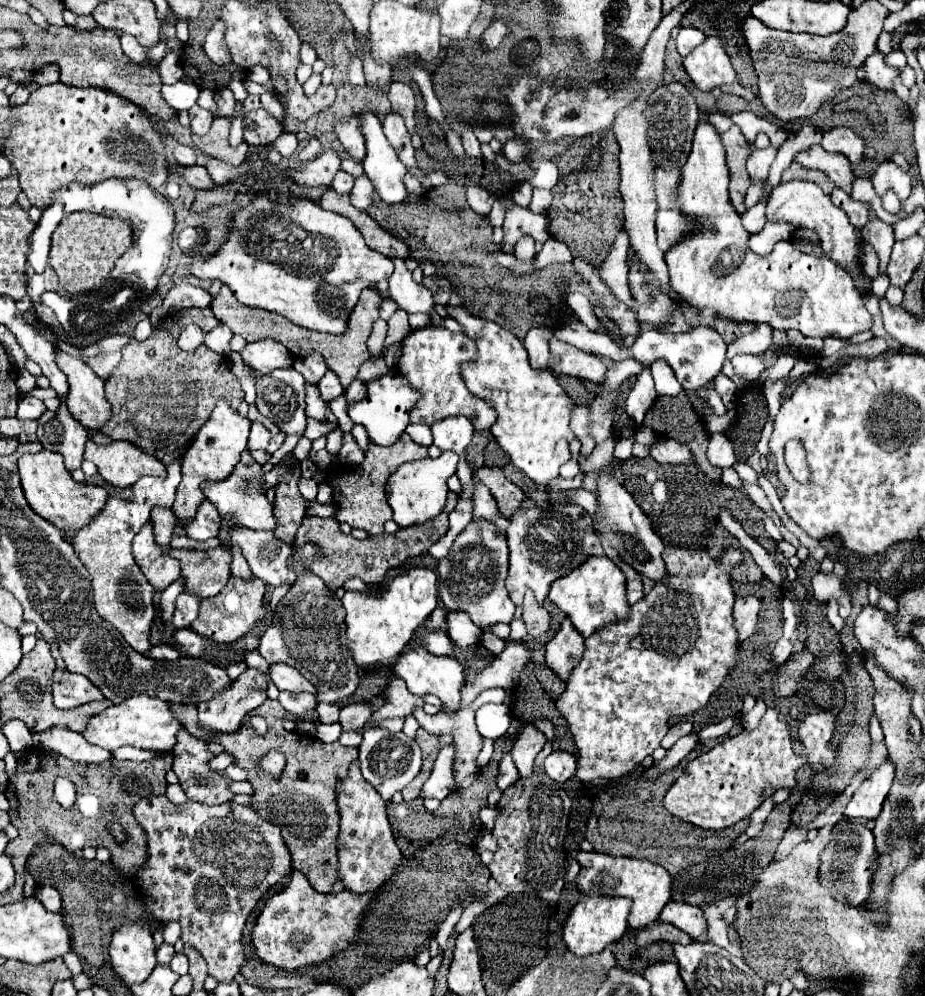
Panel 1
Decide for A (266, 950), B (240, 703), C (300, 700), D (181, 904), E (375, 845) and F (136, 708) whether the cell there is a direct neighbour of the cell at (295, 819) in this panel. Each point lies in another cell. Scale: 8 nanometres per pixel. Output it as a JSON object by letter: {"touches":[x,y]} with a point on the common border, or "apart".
{"A":{"touches":[310,883]},"B":{"touches":[213,732]},"C":{"touches":[281,705]},"D":{"touches":[277,828]},"E":{"touches":[339,819]},"F":{"touches":[175,715]}}

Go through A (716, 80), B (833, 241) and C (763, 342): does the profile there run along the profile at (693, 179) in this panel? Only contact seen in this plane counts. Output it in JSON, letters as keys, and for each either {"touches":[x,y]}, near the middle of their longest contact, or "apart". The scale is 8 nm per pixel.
{"A":"apart","B":{"touches":[835,263]},"C":{"touches":[765,324]}}

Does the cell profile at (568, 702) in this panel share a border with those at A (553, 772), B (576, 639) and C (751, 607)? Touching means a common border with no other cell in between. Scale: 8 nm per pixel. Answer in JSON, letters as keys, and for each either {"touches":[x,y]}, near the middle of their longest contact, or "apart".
{"A":{"touches":[576,764]},"B":{"touches":[579,661]},"C":{"touches":[733,619]}}

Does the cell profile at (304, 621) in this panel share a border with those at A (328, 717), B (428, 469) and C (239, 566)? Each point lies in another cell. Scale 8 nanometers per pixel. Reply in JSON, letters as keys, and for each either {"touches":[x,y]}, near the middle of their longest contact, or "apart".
{"A":{"touches":[329,703]},"B":"apart","C":"apart"}

